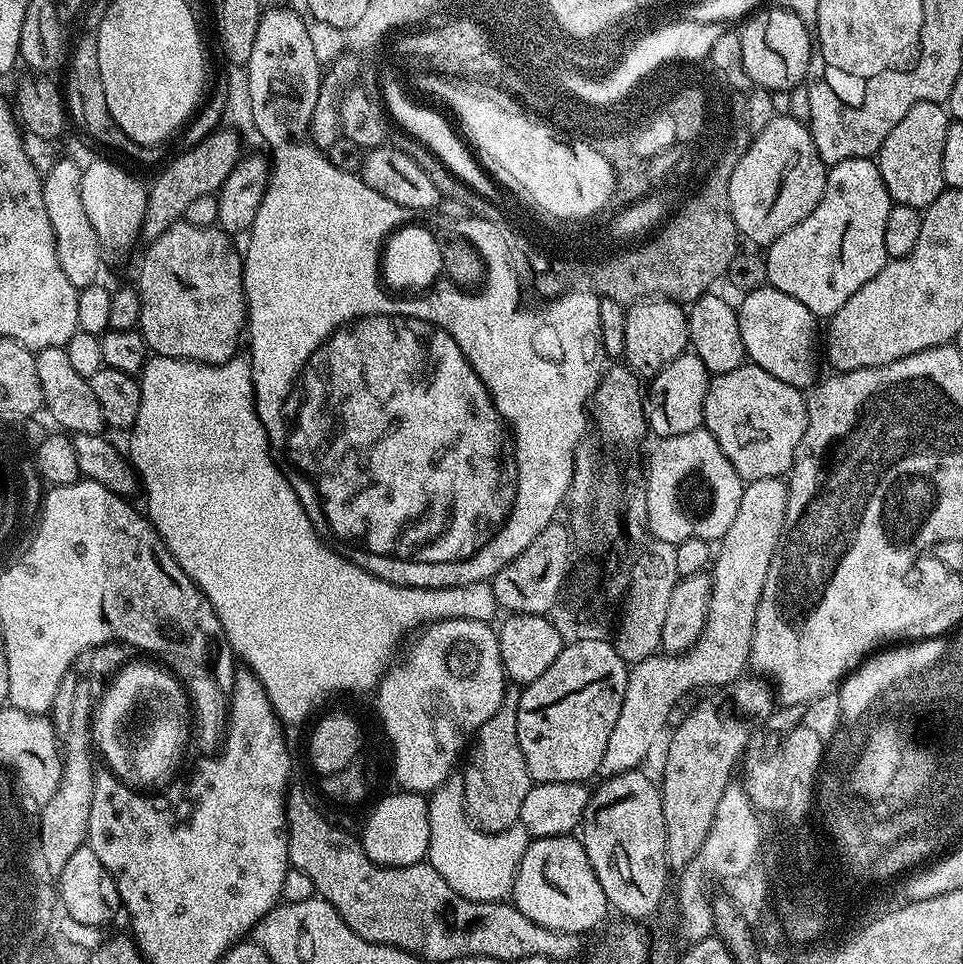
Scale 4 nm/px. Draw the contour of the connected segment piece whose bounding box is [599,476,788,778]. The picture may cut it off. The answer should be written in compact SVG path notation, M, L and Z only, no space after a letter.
M779 476L745 483L738 514L734 514L730 530L726 530L714 552L714 563L710 568L712 593L702 634L687 652L655 654L631 665L626 698L622 698L618 722L614 722L610 742L606 742L606 754L602 754L601 777L637 771L643 765L640 763L651 754L652 747L659 742L660 735L661 740L665 735L672 707L691 688L720 690L749 671L758 602L766 586L766 574L770 570L774 550L780 541L787 501L788 486Z

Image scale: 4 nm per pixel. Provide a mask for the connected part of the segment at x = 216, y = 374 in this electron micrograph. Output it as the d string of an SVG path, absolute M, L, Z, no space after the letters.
M237 354L224 364L199 364L197 360L149 355L148 361L144 364L144 371L138 377L142 406L138 406L138 418L127 433L129 436L126 455L142 485L142 496L144 492L145 498L148 499L146 515L155 526L157 534L164 539L170 554L174 554L178 566L182 566L188 577L196 581L196 585L206 594L210 606L214 606L233 653L243 663L245 660L248 663L245 665L256 675L258 682L262 682L276 715L285 725L291 726L302 723L327 698L328 692L360 692L363 688L375 689L380 677L393 663L392 655L395 654L400 639L407 632L412 634L421 626L433 624L435 620L450 618L491 621L492 615L498 612L498 605L491 583L467 584L457 588L403 588L400 584L386 582L372 572L358 567L327 543L324 537L316 532L312 520L306 514L300 501L299 491L280 473L279 466L275 464L277 461L269 445L268 435L256 413L256 393L252 390L252 366L245 357L243 360L242 356Z

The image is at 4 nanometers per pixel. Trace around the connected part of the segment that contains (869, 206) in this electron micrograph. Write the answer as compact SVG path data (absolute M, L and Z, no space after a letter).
M859 156L846 162L838 162L827 169L826 186L822 190L822 202L814 206L814 210L794 230L786 230L782 238L767 245L764 261L768 284L783 294L796 298L806 306L817 318L830 318L861 286L866 286L878 270L888 263L886 254L886 218L890 218L893 206L892 195L886 190L886 182L882 182L880 165L875 159Z

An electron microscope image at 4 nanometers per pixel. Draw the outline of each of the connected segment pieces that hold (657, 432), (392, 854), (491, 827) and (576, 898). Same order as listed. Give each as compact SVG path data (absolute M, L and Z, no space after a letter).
M689 350L684 352L670 366L663 368L657 376L651 377L646 388L644 414L648 418L648 431L653 437L663 438L674 434L690 434L690 430L701 427L704 422L704 403L708 393L710 373L702 366L702 358Z
M396 790L393 796L382 797L364 824L364 853L385 868L405 868L421 863L427 857L429 842L428 800L419 792Z
M516 686L505 691L500 709L490 718L486 718L486 722L482 722L476 732L474 743L463 765L464 809L468 821L483 832L501 832L517 827L520 824L522 802L526 802L526 794L530 794L534 787L532 775L526 766L526 758L522 754L522 746L518 742L520 693L521 689Z
M572 834L541 836L529 843L516 872L511 899L526 918L555 932L587 934L591 928L598 927L604 915L610 912L602 882L598 882L598 874L594 874L594 866L590 866L584 845Z

